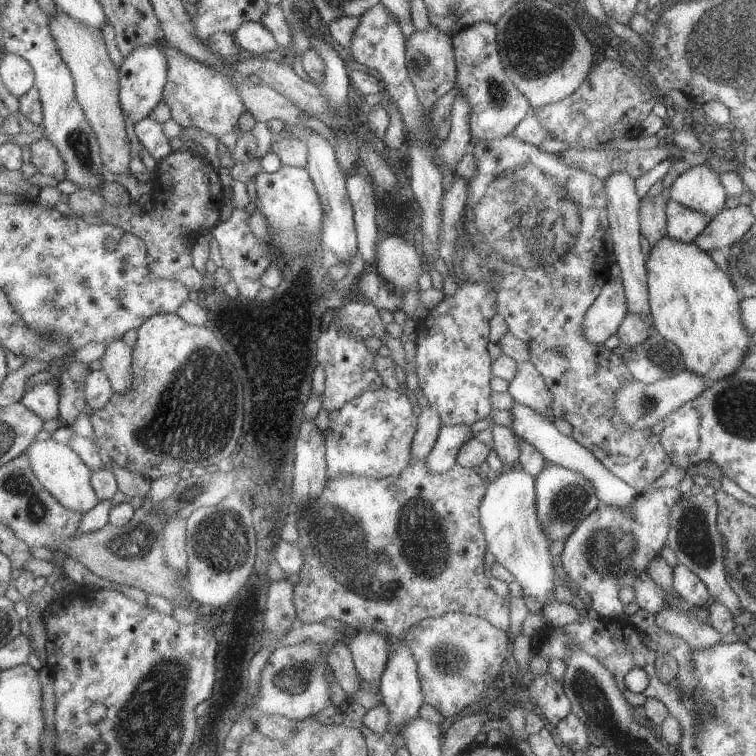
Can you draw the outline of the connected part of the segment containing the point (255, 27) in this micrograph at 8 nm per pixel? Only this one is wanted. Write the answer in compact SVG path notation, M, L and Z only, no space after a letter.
M261 21L244 22L233 35L246 55L269 55L280 46L273 32Z

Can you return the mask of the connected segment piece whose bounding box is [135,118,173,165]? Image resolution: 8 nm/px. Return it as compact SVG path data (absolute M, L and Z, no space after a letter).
M151 118L135 125L135 133L144 148L160 163L173 152L169 138L163 132L162 123Z

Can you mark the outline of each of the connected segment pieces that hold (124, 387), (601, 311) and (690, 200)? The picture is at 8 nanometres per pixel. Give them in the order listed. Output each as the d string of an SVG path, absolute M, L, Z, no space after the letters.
M122 338L106 347L107 352L101 360L101 370L109 376L115 393L127 394L134 385L134 348Z
M610 276L585 311L581 321L581 334L587 342L603 345L609 336L616 334L625 314L627 310L621 280Z
M708 164L693 166L673 180L666 195L680 205L711 219L725 207L725 190Z

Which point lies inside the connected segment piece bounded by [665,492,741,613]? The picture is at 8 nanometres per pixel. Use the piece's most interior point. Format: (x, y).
(693, 535)

